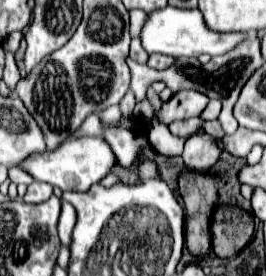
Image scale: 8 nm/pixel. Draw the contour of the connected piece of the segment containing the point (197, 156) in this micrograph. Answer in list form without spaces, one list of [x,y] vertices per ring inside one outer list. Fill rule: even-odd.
[[[196,134],[184,144],[184,164],[194,172],[210,172],[222,152],[222,140],[216,140],[210,134]]]

